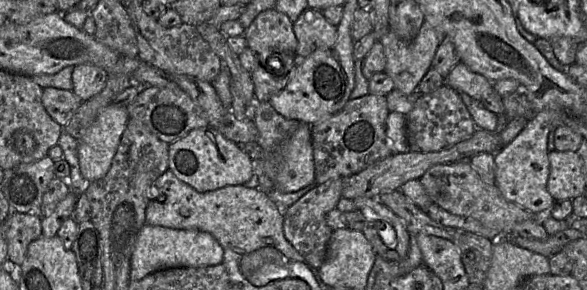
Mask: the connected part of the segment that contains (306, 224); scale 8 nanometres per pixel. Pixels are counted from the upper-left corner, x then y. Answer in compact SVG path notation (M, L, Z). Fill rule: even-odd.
M348 178L334 179L316 185L293 205L284 209L283 232L285 238L317 270L325 260L327 245L333 233L333 229L326 223L326 216L330 211L336 209L345 179Z

